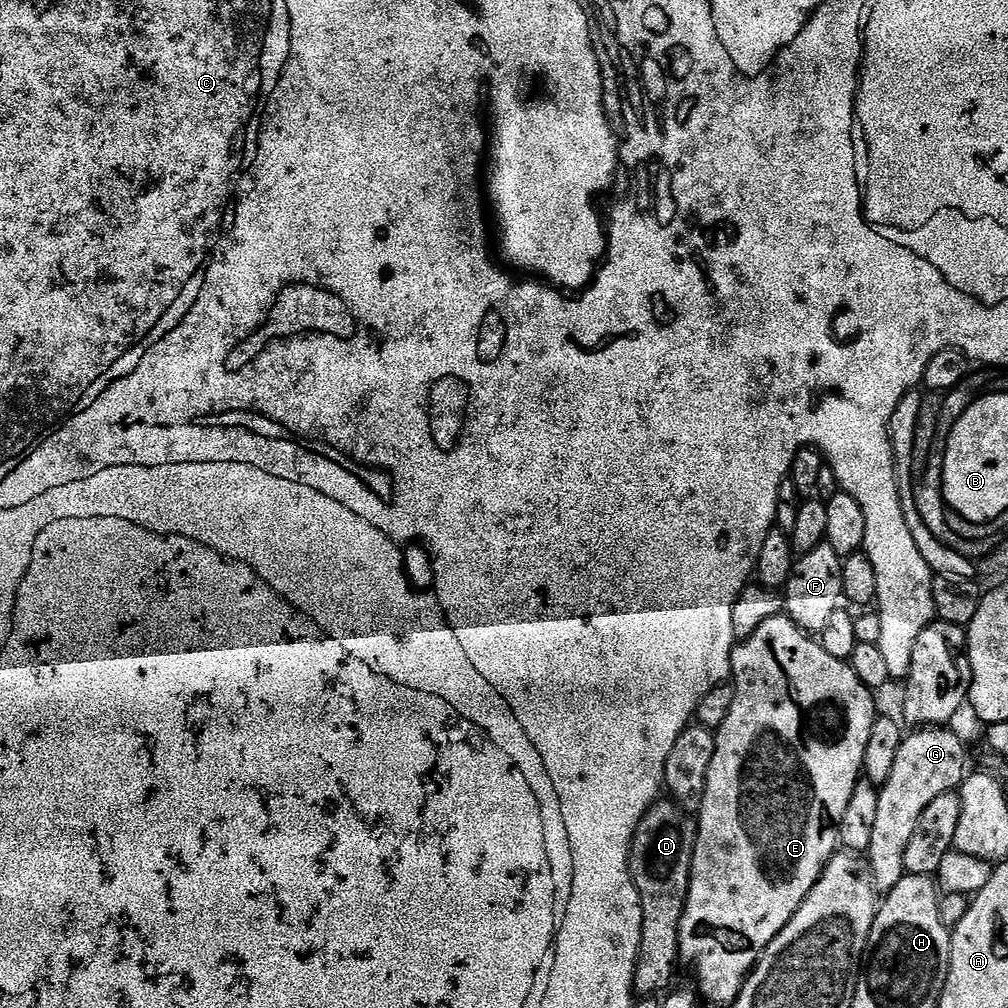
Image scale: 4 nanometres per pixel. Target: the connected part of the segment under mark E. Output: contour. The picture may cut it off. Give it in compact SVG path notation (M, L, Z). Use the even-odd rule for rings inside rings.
M787 614L766 618L766 622L762 622L762 626L754 630L749 640L741 640L733 647L731 679L736 689L734 706L730 706L726 722L715 729L716 749L706 776L706 794L698 813L690 890L678 934L680 959L685 965L688 963L690 967L696 968L694 984L699 995L703 999L705 996L712 1004L724 1006L731 1006L738 998L744 981L760 961L760 955L766 950L766 946L770 946L770 942L774 942L778 933L788 925L790 918L794 918L798 906L802 906L806 894L810 894L824 872L829 858L836 855L840 844L842 817L846 814L846 806L850 806L850 798L854 798L854 786L862 778L866 742L870 742L870 730L878 715L876 700L872 697L875 696L873 689L867 688L858 678L858 674L854 674L851 663L826 654L819 639L803 632Z

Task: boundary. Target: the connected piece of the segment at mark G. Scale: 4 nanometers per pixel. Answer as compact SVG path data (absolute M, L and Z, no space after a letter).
M924 726L919 730L909 731L898 750L898 758L894 758L894 770L890 770L890 778L880 788L878 818L874 821L874 834L870 837L866 859L872 868L872 880L881 893L887 894L891 888L898 886L898 882L902 882L906 874L906 846L910 846L910 838L914 838L914 830L918 827L918 818L922 818L922 810L926 810L926 806L930 806L930 802L934 802L938 794L959 789L966 779L969 771L968 752L952 730L948 726Z

